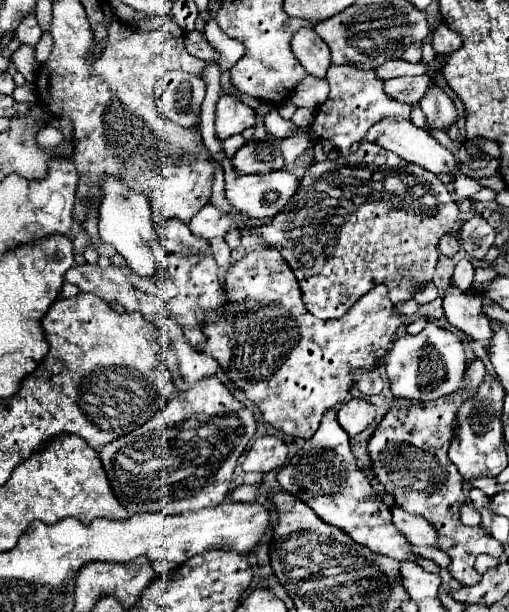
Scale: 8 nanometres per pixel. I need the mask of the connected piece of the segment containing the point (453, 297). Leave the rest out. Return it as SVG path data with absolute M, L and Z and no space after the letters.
M450 285L444 293L444 311L452 327L464 331L470 339L488 345L492 339L490 319L482 317L482 297L472 291L462 291Z

